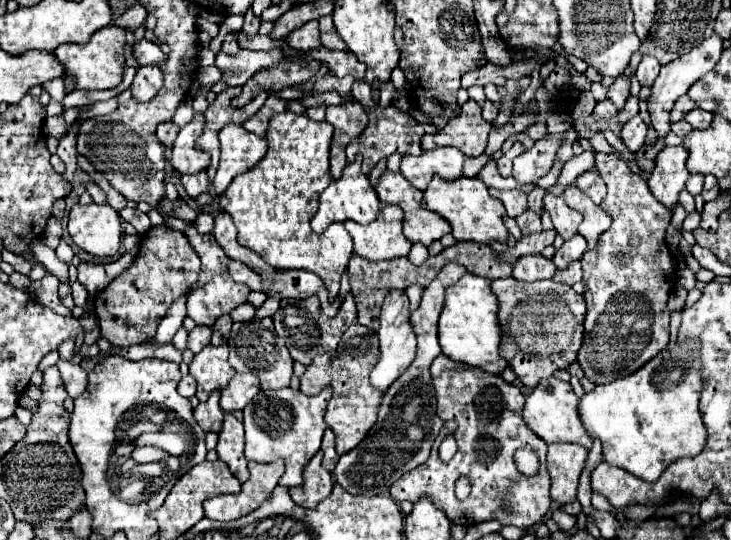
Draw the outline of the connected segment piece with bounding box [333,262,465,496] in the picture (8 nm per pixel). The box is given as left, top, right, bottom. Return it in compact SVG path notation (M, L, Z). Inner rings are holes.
M447 262L439 270L435 280L425 288L419 308L411 314L411 326L417 334L417 356L413 364L385 392L383 402L379 406L377 422L369 430L367 438L357 448L343 454L337 468L333 470L335 480L343 488L347 488L347 492L365 496L387 494L391 484L399 480L401 474L417 468L427 460L433 440L439 436L439 430L443 428L443 420L435 414L435 388L429 376L429 366L433 358L441 354L441 346L437 342L437 320L443 308L443 292L447 284L459 280L463 272L463 264Z

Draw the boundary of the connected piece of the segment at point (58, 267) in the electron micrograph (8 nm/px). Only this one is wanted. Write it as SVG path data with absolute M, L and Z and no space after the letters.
M39 238L31 244L31 254L33 254L51 274L55 274L59 280L67 280L67 268L69 268L69 264L59 262L57 256L55 256L55 250L51 250L49 246L45 246Z

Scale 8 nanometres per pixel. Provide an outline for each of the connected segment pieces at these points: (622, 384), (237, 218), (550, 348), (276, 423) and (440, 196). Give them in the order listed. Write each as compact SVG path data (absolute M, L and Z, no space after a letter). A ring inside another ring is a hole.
M669 344L651 364L639 368L625 378L613 380L611 384L599 384L587 392L579 402L579 418L587 432L597 436L603 444L603 458L607 464L627 470L629 474L655 482L661 472L683 456L697 456L705 446L705 424L699 414L699 360L691 356L689 348Z
M293 112L275 114L269 120L269 128L267 128L269 150L265 158L261 158L259 164L255 164L251 170L239 174L229 184L229 188L219 196L219 204L233 218L239 232L237 240L241 246L247 246L249 250L257 252L267 264L275 268L303 268L317 274L325 282L329 290L329 300L333 302L335 296L339 294L339 278L353 256L353 241L343 224L329 224L323 234L315 234L309 226L311 216L318 210L317 198L323 192L323 188L327 188L327 184L331 182L331 174L329 174L331 136L333 136L333 128L329 122L315 122L303 114L293 114Z
M513 276L493 280L491 288L499 300L499 354L509 362L509 368L525 386L533 388L539 378L549 378L555 370L567 368L577 360L577 352L583 344L583 316L581 310L577 310L577 316L571 306L585 304L583 294L555 280L521 282Z
M281 388L281 390L271 390L271 392L259 392L243 410L243 424L245 424L245 458L247 460L255 460L255 462L275 462L277 458L285 460L285 474L281 478L281 486L301 486L303 484L303 468L305 464L317 454L317 450L321 448L321 438L325 432L325 422L323 422L323 414L325 414L325 406L331 398L331 388L323 388L317 396L305 396L301 390L293 390L293 388Z
M433 176L427 190L423 192L421 204L423 204L423 208L443 216L453 226L451 234L457 240L473 240L473 242L481 242L481 244L489 244L493 240L497 240L501 244L507 242L509 232L503 224L505 208L503 208L503 204L499 204L499 200L489 196L487 186L479 178L463 176L455 182L443 182L439 176Z

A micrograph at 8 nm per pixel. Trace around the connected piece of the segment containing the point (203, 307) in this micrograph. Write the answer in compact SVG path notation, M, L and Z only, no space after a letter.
M187 222L185 228L185 236L191 242L193 250L199 254L201 258L201 272L199 272L199 280L193 284L191 292L187 294L187 316L191 320L195 320L195 324L205 324L205 326L213 326L215 320L223 314L229 314L231 310L235 310L239 304L247 302L249 296L249 288L243 284L237 284L235 280L231 280L227 264L229 264L229 256L225 254L225 250L217 244L213 234L199 234L193 222Z

